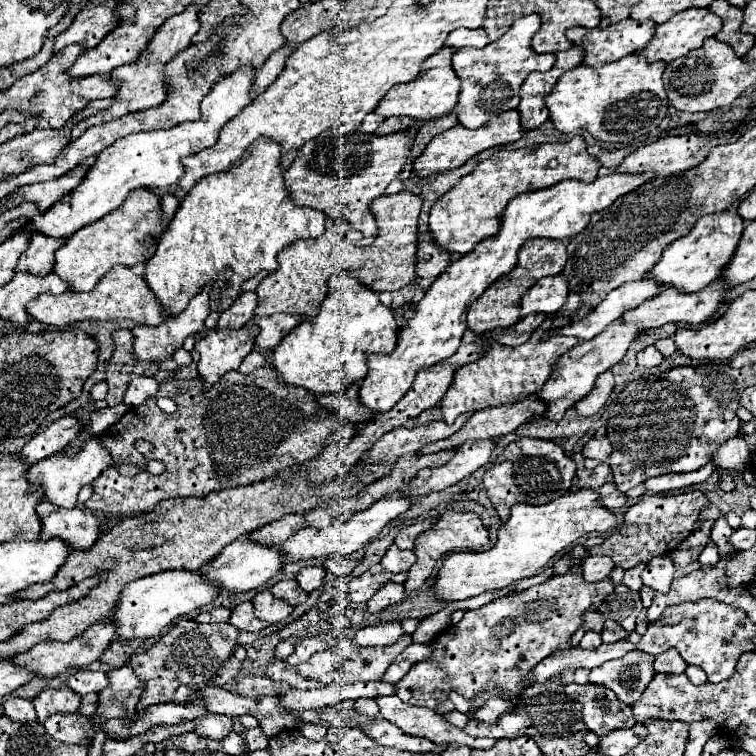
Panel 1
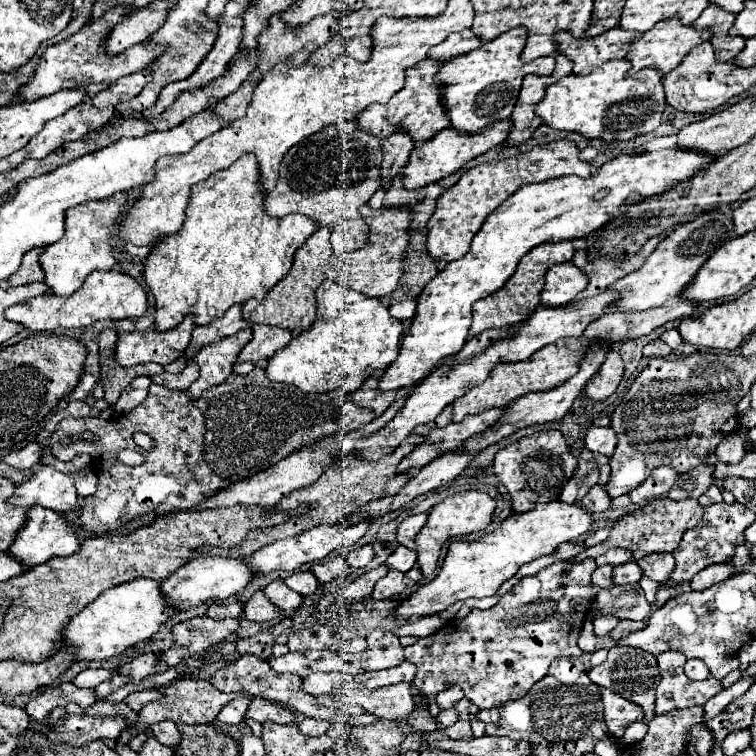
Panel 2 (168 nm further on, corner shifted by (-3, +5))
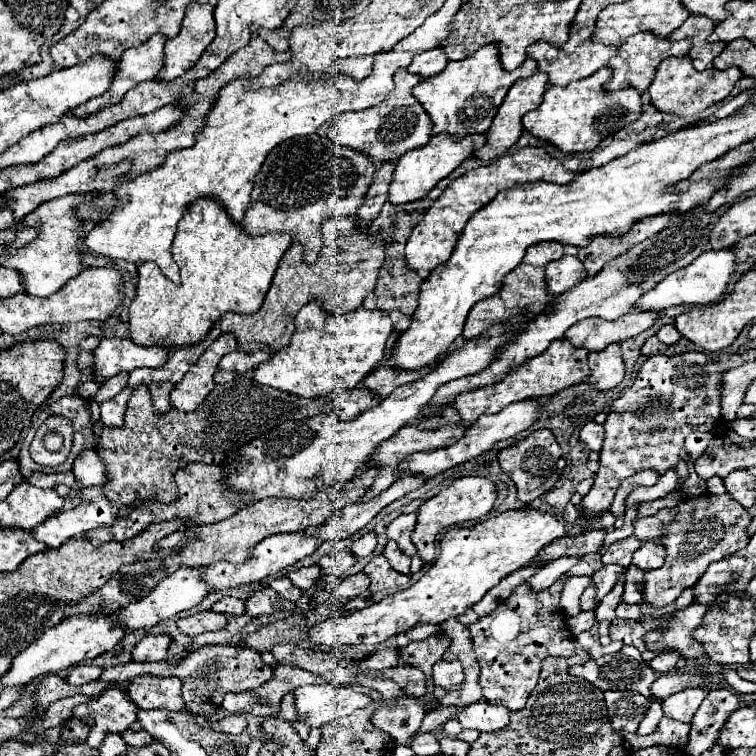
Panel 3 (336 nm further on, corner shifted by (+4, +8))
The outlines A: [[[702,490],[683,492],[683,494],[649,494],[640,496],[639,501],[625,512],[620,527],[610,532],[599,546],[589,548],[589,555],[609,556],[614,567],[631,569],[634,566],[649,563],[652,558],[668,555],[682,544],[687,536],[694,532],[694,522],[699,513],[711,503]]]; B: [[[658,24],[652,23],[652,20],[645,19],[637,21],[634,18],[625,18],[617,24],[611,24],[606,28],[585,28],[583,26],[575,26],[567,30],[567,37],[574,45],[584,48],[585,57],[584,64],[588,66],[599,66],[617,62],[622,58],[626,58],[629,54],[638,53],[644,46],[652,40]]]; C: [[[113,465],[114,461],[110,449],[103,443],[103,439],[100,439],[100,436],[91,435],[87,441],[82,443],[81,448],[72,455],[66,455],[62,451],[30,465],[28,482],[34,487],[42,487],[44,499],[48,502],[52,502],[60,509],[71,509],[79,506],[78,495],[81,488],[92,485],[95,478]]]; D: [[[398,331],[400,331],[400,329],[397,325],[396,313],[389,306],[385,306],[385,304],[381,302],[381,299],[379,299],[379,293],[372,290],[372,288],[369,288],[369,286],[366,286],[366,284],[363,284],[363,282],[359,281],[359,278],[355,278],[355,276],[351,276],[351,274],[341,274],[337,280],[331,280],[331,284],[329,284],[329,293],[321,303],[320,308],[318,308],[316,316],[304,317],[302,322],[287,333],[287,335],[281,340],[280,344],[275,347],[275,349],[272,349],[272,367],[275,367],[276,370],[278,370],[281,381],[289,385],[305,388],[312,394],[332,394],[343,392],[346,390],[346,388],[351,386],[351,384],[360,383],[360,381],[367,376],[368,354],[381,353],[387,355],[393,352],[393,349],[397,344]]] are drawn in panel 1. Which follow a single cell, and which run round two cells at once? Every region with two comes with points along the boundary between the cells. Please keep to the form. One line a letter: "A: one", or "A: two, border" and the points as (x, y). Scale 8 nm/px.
A: one
B: one
C: one
D: one

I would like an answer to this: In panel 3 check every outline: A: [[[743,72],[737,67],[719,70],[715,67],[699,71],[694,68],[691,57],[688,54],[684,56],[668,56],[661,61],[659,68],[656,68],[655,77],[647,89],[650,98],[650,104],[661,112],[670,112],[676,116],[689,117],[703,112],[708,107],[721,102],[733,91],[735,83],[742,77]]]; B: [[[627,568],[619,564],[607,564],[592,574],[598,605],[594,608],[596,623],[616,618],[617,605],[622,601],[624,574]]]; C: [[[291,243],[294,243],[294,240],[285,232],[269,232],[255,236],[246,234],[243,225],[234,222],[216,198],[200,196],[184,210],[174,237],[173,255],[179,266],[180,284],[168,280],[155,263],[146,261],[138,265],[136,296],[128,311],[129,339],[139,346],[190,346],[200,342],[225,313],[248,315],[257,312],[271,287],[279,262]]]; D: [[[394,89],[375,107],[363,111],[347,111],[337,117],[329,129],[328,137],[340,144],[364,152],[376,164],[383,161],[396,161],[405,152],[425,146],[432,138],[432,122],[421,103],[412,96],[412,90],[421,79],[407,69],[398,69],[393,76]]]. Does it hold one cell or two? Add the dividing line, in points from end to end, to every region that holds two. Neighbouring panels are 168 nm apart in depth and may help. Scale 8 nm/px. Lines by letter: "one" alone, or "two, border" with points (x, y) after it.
A: one
B: two, border (623, 577), (610, 589), (598, 601)
C: one
D: one

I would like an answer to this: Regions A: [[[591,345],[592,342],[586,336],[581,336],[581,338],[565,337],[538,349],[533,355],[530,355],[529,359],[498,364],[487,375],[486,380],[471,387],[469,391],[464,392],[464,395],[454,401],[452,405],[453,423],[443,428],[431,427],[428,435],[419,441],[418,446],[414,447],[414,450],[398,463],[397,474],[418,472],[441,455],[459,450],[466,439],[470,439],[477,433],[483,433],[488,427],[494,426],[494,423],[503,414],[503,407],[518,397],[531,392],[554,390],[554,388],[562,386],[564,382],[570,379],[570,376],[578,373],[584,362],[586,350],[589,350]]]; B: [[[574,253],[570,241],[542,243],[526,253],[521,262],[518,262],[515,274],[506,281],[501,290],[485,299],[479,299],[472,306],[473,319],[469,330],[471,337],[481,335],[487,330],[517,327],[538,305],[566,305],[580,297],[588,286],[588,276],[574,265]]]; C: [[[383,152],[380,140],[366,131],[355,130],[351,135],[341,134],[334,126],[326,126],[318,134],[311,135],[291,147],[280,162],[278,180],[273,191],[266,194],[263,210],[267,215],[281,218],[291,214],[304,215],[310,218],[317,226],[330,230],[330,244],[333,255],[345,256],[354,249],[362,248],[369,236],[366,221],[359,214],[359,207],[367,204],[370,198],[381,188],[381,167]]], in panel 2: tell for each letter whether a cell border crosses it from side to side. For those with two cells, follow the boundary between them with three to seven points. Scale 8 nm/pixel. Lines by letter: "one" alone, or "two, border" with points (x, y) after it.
A: two, border (501, 409), (499, 407), (489, 408), (477, 414), (467, 414), (460, 421), (453, 422)
B: two, border (572, 262), (570, 260), (558, 262), (545, 273), (543, 288), (539, 293), (541, 304)
C: one

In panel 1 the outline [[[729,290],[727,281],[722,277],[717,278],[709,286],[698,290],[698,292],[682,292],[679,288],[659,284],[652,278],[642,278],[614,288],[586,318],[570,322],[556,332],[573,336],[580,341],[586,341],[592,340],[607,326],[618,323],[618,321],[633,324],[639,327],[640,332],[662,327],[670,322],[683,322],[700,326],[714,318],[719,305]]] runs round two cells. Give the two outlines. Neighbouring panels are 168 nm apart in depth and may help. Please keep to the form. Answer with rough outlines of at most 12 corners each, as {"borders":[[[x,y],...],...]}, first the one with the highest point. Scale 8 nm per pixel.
{"borders":[[[717,278],[698,292],[668,286],[623,315],[640,332],[670,322],[700,326],[729,290]],[[652,278],[611,290],[586,318],[556,332],[592,340],[627,312],[658,296]]]}

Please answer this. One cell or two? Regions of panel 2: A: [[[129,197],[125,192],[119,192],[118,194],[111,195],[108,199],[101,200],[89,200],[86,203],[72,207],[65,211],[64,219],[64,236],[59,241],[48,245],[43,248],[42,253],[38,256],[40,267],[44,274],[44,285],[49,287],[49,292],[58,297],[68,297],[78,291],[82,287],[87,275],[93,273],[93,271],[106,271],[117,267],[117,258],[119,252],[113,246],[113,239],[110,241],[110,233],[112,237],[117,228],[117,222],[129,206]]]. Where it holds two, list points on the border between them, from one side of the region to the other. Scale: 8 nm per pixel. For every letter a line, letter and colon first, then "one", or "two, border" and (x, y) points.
A: one

